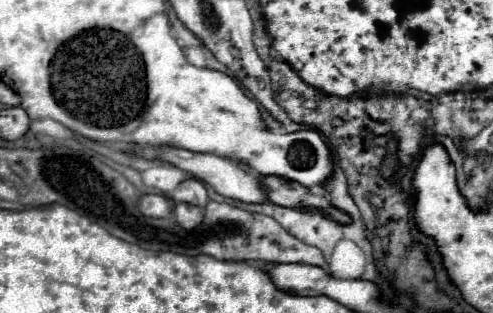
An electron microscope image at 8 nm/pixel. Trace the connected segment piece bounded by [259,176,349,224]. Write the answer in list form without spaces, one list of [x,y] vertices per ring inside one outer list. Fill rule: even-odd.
[[[259,176],[261,188],[265,190],[269,202],[279,204],[279,206],[291,206],[291,208],[301,208],[301,206],[317,206],[337,222],[349,222],[349,216],[331,208],[327,196],[307,196],[305,188],[299,182],[281,178],[281,176]]]

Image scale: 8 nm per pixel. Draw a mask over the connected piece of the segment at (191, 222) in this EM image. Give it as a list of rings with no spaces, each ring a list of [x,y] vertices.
[[[177,204],[173,214],[175,214],[175,222],[185,230],[197,228],[201,224],[201,218],[203,218],[203,210],[193,206],[193,204]]]

